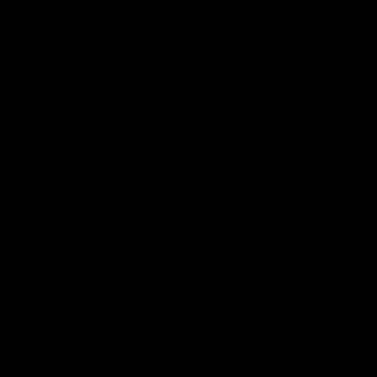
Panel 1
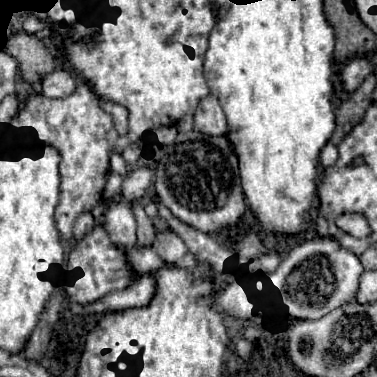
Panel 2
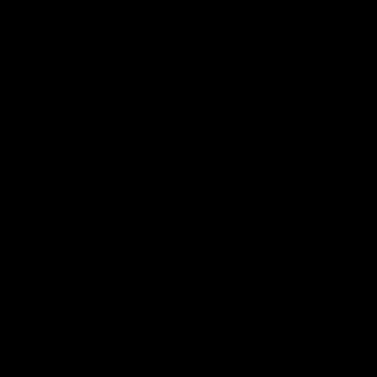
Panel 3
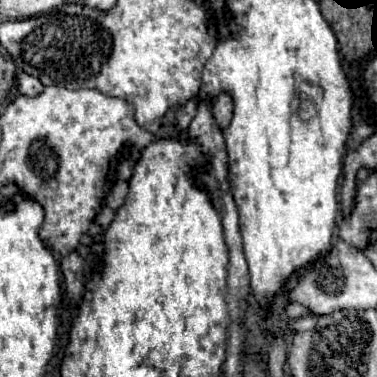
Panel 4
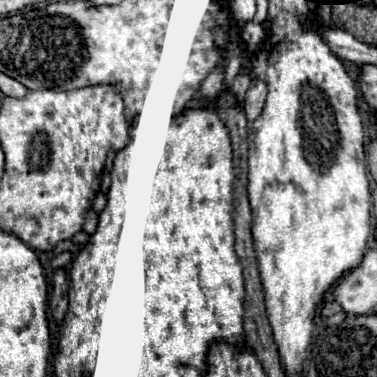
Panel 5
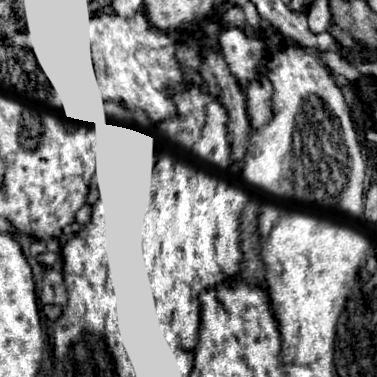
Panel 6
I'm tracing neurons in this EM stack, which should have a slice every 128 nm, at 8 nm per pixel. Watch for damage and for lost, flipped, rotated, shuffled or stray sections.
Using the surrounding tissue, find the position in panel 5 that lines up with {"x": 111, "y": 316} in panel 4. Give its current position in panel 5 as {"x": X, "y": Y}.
{"x": 95, "y": 311}

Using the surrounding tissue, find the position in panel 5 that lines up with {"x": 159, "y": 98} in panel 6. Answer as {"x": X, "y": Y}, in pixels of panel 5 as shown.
{"x": 139, "y": 72}

